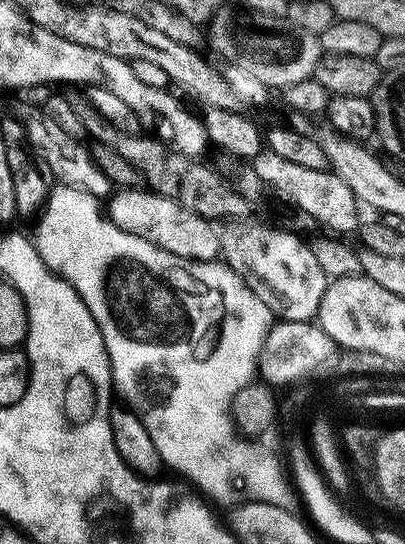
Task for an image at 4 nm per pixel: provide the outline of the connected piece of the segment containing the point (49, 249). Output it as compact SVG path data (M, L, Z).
M54 186L49 192L49 198L46 199L44 206L39 212L37 221L37 235L35 234L37 252L41 254L43 261L52 271L57 272L62 279L65 279L75 288L79 293L79 297L87 305L91 317L95 317L107 349L109 368L113 374L113 386L116 394L118 396L121 394L122 397L120 398L124 400L130 410L137 414L139 421L143 423L143 427L151 435L151 440L155 443L164 466L169 469L174 467L183 478L190 479L194 483L192 486L202 496L212 500L214 504L266 503L267 505L275 505L276 507L293 511L296 508L295 505L299 503L299 496L297 491L287 482L287 479L287 484L285 484L285 479L281 476L281 467L277 464L276 457L268 455L265 451L260 451L253 443L245 443L242 447L233 447L233 435L235 436L235 424L231 414L233 398L235 393L247 386L254 376L255 358L258 356L264 336L275 319L268 305L263 301L259 301L259 297L255 297L255 293L250 287L224 262L200 263L194 259L180 259L175 257L175 253L167 253L167 249L159 249L151 241L120 228L119 225L113 223L108 214L103 213L103 207L99 199L80 186Z

